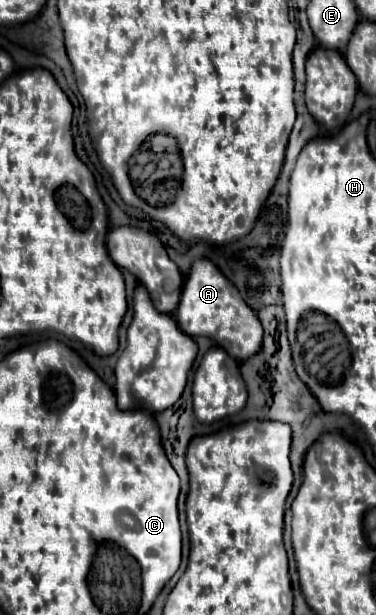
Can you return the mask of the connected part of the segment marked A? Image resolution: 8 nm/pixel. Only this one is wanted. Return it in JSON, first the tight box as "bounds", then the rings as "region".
{"bounds":[176,259,262,361],"region":[[[208,259],[194,261],[192,271],[184,283],[176,321],[182,333],[216,341],[216,345],[226,349],[226,353],[230,353],[230,357],[234,357],[236,361],[246,361],[254,357],[262,347],[262,325],[256,313],[246,305],[238,289]]]}

